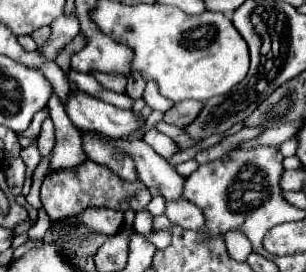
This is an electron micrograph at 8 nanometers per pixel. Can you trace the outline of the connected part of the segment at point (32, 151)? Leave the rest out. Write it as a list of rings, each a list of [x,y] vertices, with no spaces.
[[[36,142],[31,143],[28,147],[24,148],[20,152],[20,157],[26,164],[26,178],[21,194],[26,196],[31,188],[32,174],[41,160],[40,152],[37,148]]]

